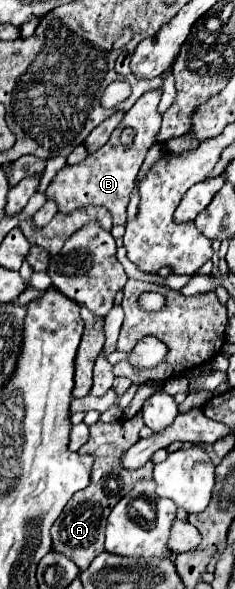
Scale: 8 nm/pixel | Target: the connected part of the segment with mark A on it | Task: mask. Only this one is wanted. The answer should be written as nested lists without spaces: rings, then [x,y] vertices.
[[[141,413],[135,415],[133,419],[119,419],[117,423],[97,421],[95,425],[91,425],[89,441],[79,449],[81,455],[91,455],[95,459],[91,471],[91,483],[83,491],[75,493],[71,501],[65,505],[61,517],[51,527],[51,537],[53,537],[53,549],[75,561],[75,565],[81,571],[89,567],[91,559],[95,559],[95,555],[103,551],[103,531],[107,515],[111,513],[111,505],[119,503],[119,499],[127,495],[139,479],[153,479],[153,465],[127,471],[119,463],[123,453],[139,441],[139,431],[143,425],[145,423],[141,419]]]

